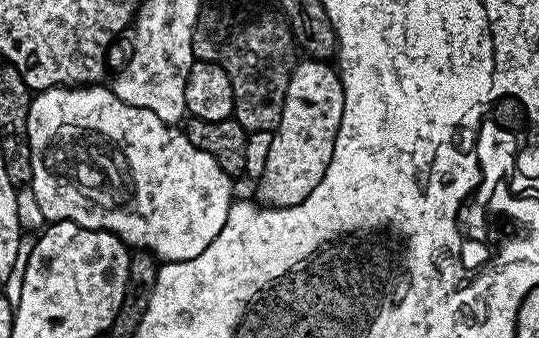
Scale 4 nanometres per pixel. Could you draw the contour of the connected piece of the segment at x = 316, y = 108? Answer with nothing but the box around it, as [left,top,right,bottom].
[257,57,344,207]

